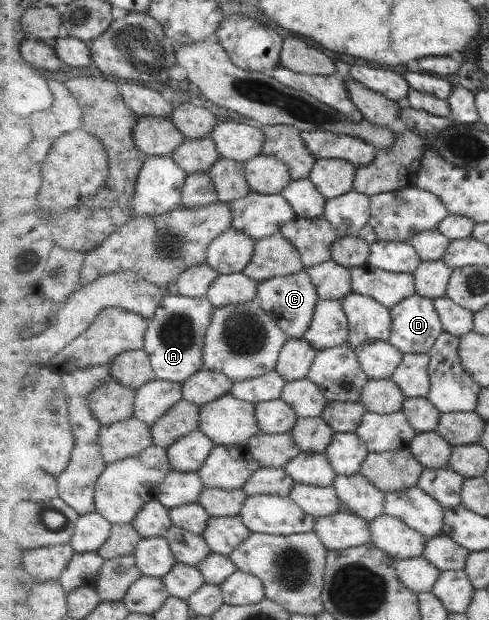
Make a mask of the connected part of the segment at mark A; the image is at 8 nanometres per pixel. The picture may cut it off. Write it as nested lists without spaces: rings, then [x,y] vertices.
[[[172,292],[163,299],[158,312],[150,319],[144,344],[158,379],[183,384],[204,369],[203,348],[214,309],[208,297],[193,298]]]

